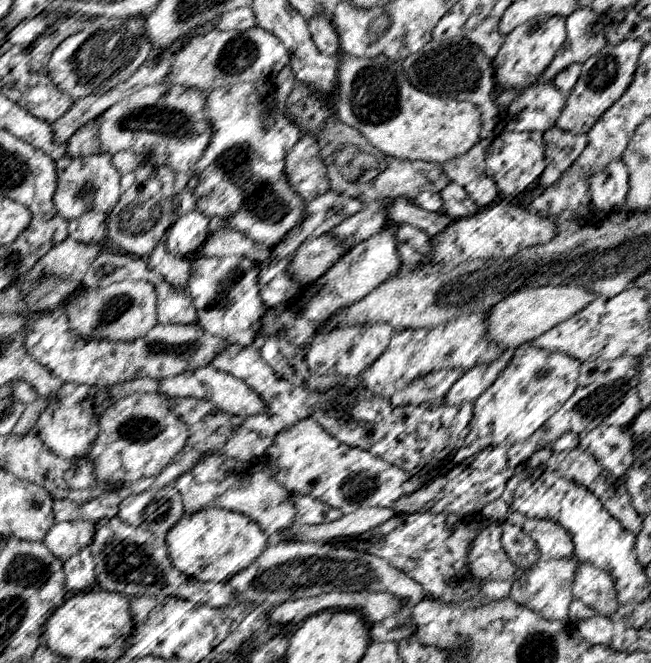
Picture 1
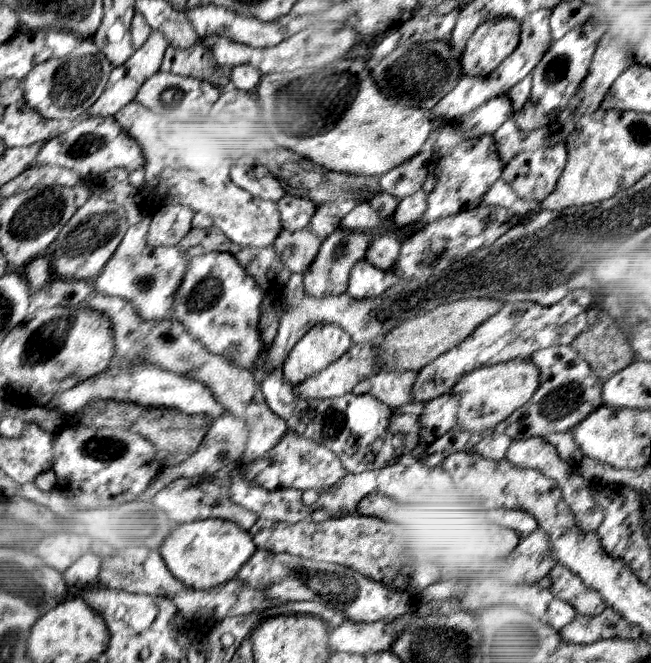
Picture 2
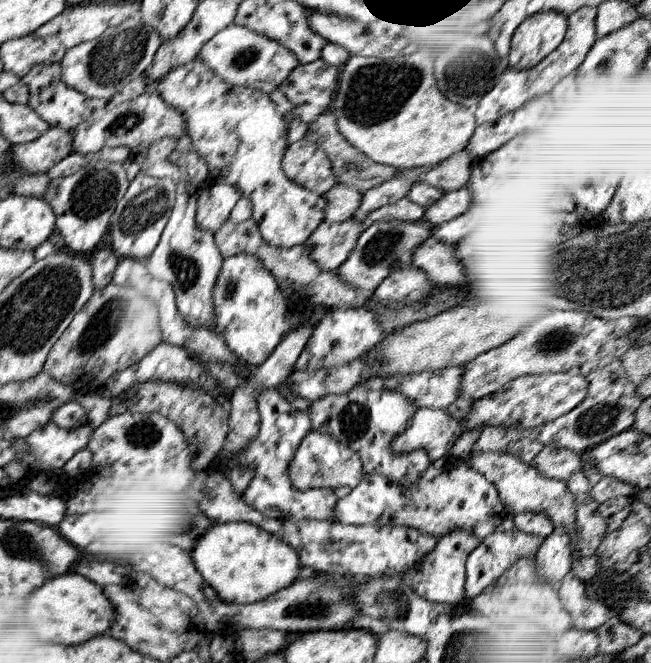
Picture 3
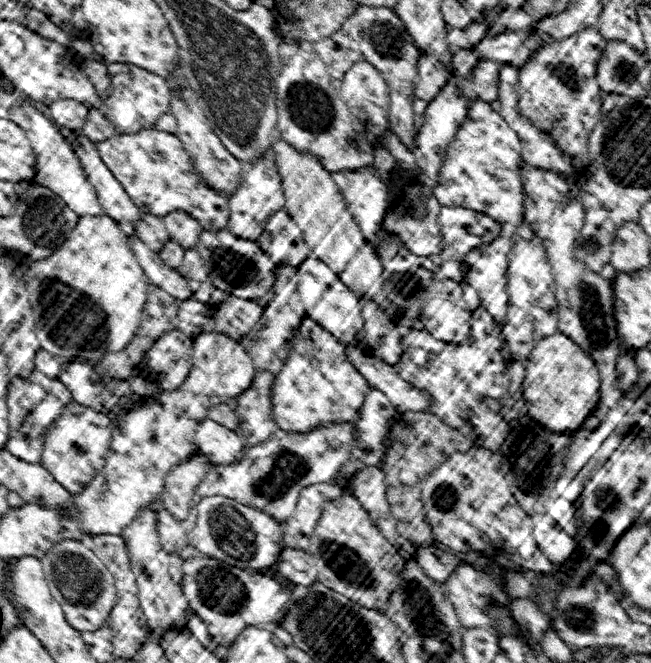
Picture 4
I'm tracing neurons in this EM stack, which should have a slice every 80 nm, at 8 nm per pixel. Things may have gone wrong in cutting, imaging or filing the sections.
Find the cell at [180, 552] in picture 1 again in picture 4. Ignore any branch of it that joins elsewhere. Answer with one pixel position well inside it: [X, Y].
[561, 389]

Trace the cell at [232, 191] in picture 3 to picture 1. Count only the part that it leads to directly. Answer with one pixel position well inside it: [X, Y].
[182, 237]

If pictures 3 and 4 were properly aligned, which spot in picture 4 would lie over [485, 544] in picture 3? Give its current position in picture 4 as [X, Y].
[518, 137]

